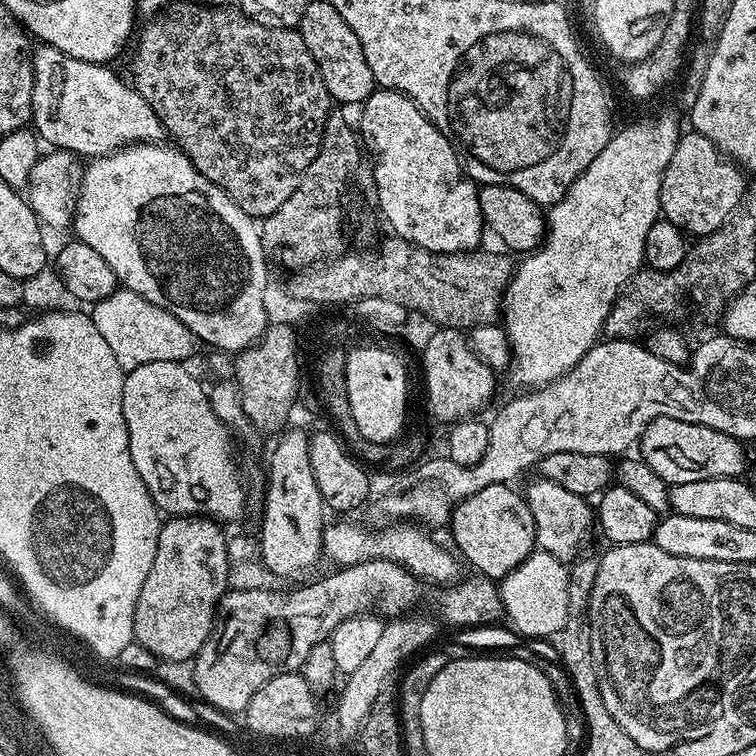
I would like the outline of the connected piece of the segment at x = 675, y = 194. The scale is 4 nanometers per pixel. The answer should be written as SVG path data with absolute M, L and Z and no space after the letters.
M694 130L685 131L674 150L674 158L670 158L670 166L666 166L666 174L662 174L660 210L663 219L678 226L689 237L709 236L734 214L743 200L746 191L743 175L740 165L717 150L710 138Z

